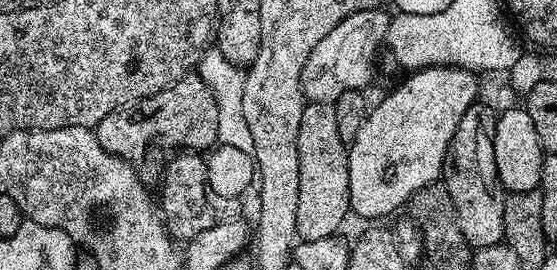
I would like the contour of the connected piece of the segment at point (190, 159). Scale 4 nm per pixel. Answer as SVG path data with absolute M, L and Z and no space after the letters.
M177 153L173 157L165 171L165 180L161 183L159 210L162 216L167 217L167 230L174 240L188 241L203 233L203 229L223 225L223 221L231 221L242 214L241 199L219 197L219 193L211 189L207 181L207 165L200 154Z

